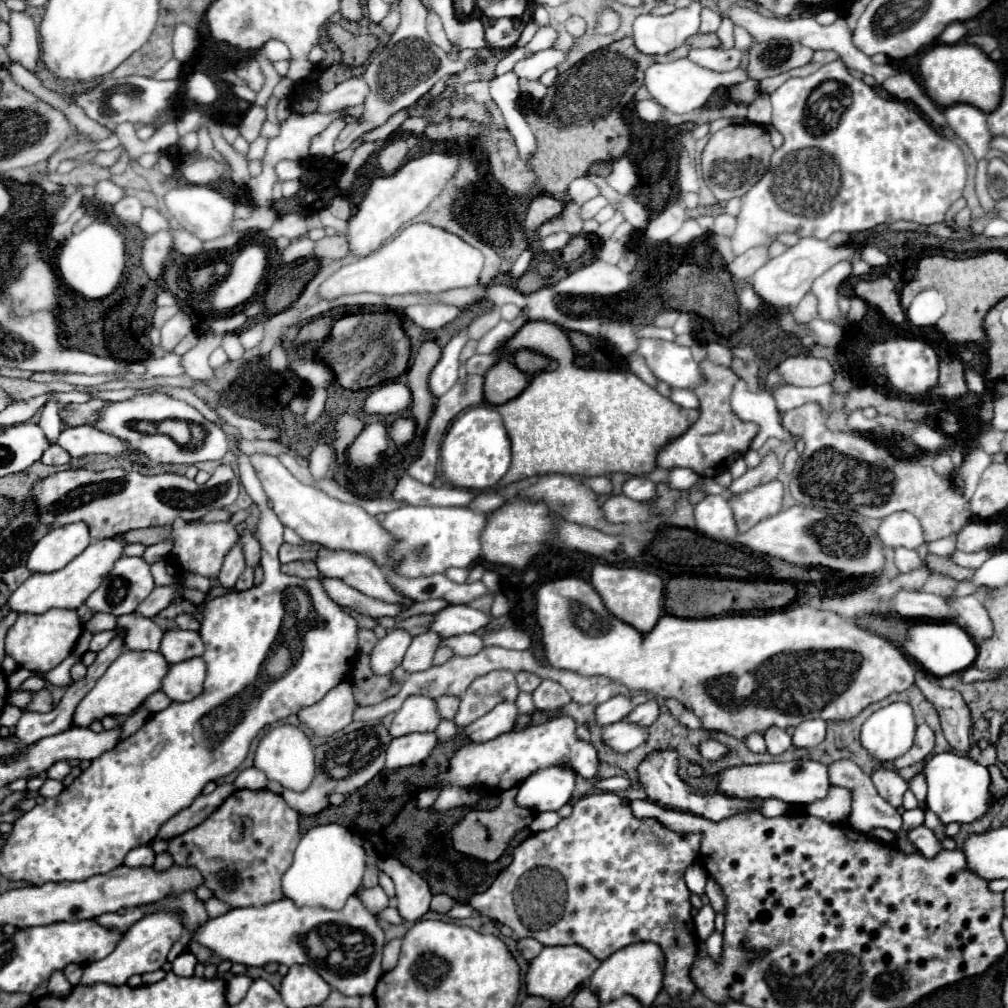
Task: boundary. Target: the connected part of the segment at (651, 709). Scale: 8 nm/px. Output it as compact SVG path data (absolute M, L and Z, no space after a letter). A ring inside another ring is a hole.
M646 702L646 704L640 704L636 706L628 716L626 720L630 724L636 724L636 726L650 726L660 714L660 708L658 708L658 702Z

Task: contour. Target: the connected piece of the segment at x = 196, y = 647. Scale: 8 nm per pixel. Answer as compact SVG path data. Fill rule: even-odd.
M170 630L162 638L162 654L166 662L176 664L196 656L202 656L202 638L198 632L192 630Z

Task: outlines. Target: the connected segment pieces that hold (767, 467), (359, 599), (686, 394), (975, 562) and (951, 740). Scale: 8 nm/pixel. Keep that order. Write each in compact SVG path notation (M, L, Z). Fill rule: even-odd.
M774 454L764 456L758 468L752 468L744 476L740 476L738 480L732 480L732 484L728 488L728 498L744 494L744 492L748 492L748 490L752 490L760 484L766 484L766 482L774 480L778 476L778 470L780 470L780 466L778 466L776 456Z
M320 576L322 588L328 594L330 600L334 600L340 608L346 610L356 610L360 614L366 614L370 618L378 618L378 616L396 616L398 612L404 610L404 606L390 606L386 602L378 602L362 592L358 592L356 588L348 586L346 582L338 580L338 578L326 578Z
M674 390L670 398L672 398L678 406L682 406L682 408L698 408L698 406L700 406L700 400L698 400L696 394L690 392L690 390Z
M956 550L952 560L958 564L958 566L964 566L964 568L972 568L972 570L978 570L994 552L992 550L980 550L980 552L974 552L974 554L966 554L966 552L960 552Z
M920 668L916 672L916 686L938 710L948 744L956 752L966 754L970 750L970 710L966 702L962 700L962 696L954 690L944 690L944 688L934 686L926 678L926 672Z

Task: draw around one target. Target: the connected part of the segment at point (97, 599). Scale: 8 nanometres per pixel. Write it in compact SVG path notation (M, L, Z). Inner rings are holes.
M122 556L120 560L114 562L114 568L108 572L102 584L90 594L90 598L86 600L86 606L92 612L104 612L104 614L114 614L114 616L132 614L138 602L142 602L142 598L146 598L146 594L150 594L152 590L154 590L154 584L152 584L150 566L138 556Z

